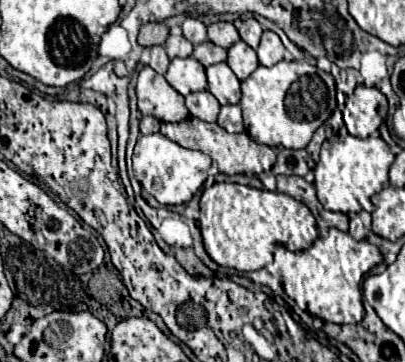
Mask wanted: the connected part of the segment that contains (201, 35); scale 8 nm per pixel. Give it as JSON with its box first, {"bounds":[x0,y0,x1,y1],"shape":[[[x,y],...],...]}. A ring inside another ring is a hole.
{"bounds":[183,16,207,46],"shape":[[[187,16],[185,22],[183,22],[183,36],[187,40],[191,40],[193,46],[197,46],[197,44],[207,40],[207,28],[205,28],[205,24],[201,20]]]}

